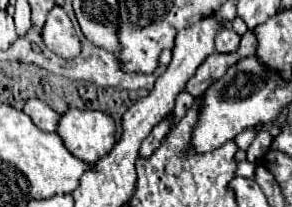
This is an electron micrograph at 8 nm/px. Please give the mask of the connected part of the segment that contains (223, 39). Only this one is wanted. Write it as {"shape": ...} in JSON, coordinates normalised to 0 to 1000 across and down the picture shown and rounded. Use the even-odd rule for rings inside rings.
{"shape":[[[771,130],[771,140],[757,140],[757,150],[743,159],[743,179],[736,179],[736,237],[743,237],[750,256],[791,256],[791,246],[805,246],[812,227],[818,227],[818,169],[812,169],[798,140]]]}

